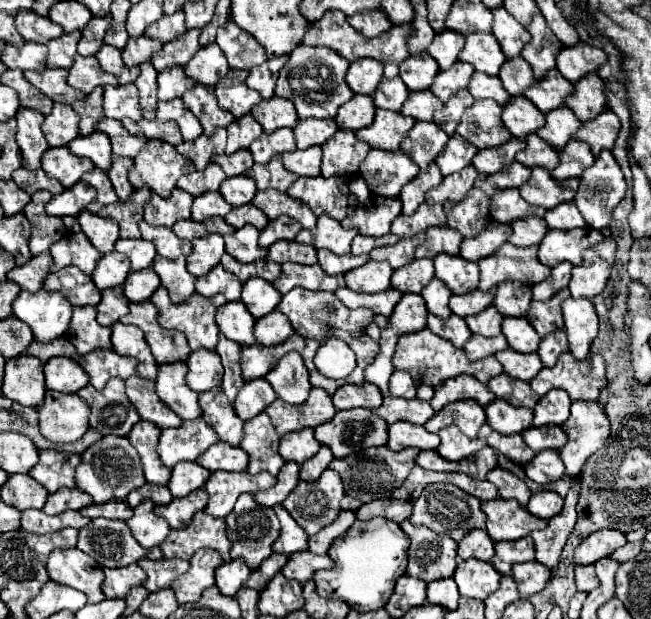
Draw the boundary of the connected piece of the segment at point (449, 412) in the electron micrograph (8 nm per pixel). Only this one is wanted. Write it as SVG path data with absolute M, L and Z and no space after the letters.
M460 400L460 402L452 402L446 404L446 408L442 408L440 412L436 412L436 416L432 416L424 428L428 432L438 432L446 426L458 426L466 436L474 438L478 436L480 426L486 422L484 416L484 408L474 402L474 400Z

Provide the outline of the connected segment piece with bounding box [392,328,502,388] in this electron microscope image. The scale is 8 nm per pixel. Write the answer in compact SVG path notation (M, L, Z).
M424 328L420 332L402 334L398 338L392 364L396 370L410 372L410 376L414 378L416 384L428 384L432 388L442 384L442 380L448 380L450 376L458 376L458 374L470 374L470 376L478 378L482 384L488 384L490 378L502 374L502 366L498 364L498 360L494 356L486 356L478 362L472 362L466 358L464 350L454 348L454 344L450 344L448 340L442 340L440 336L434 336L428 328Z

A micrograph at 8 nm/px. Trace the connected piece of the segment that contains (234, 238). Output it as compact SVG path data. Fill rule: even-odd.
M244 226L240 230L236 230L234 234L226 236L226 252L240 260L240 262L256 262L256 260L264 260L266 250L258 244L258 236L260 230L254 226Z

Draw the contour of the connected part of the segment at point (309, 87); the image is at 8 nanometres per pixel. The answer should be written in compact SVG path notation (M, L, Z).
M298 46L294 52L288 54L288 64L280 70L278 84L276 84L276 96L290 100L298 116L302 120L306 118L334 118L338 108L348 102L354 92L348 88L344 76L350 66L344 56L338 56L332 48L312 48L312 46Z

